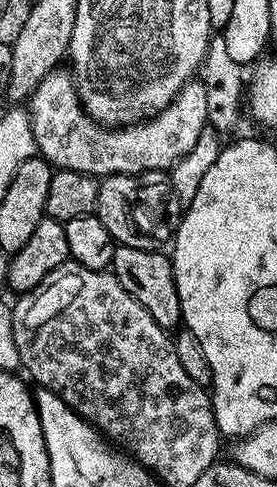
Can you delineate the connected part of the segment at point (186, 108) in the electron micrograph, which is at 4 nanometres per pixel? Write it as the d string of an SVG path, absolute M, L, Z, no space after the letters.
M67 69L50 71L29 100L31 128L38 154L52 168L96 177L167 171L174 163L184 162L208 124L207 108L206 85L202 81L192 81L184 85L177 98L158 115L126 126L104 127L83 110L72 72Z

